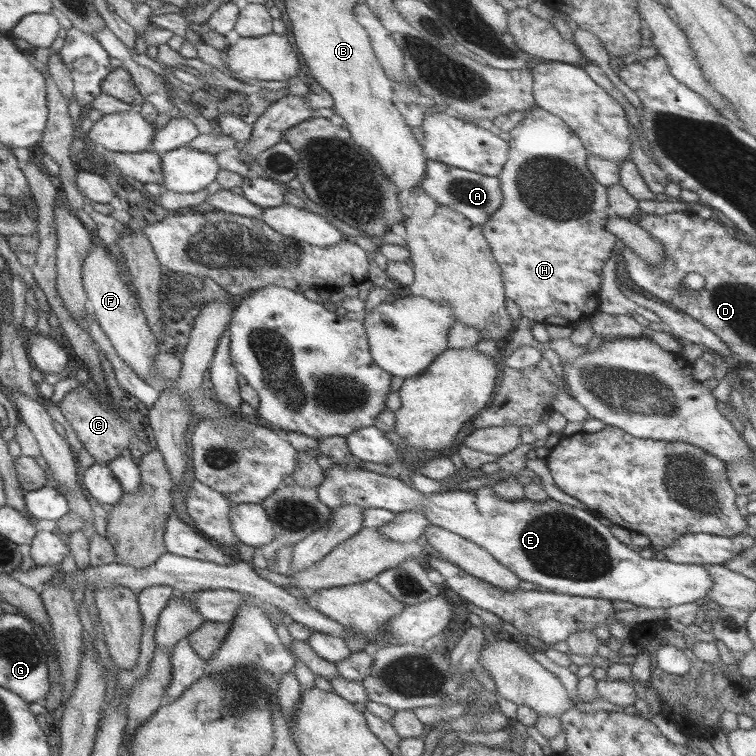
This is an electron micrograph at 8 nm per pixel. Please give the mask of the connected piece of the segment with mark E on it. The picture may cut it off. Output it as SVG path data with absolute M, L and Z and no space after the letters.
M334 464L330 470L324 472L324 479L316 489L318 500L326 507L335 509L342 505L356 505L366 508L383 508L395 514L420 510L426 516L432 527L439 527L465 540L485 548L494 559L514 572L520 580L532 582L542 590L551 590L568 596L586 598L604 598L604 600L622 600L632 602L636 606L646 608L670 608L678 604L706 602L712 577L706 567L699 564L676 564L674 561L644 559L639 549L622 544L617 540L605 521L594 513L556 501L546 499L542 502L532 500L504 500L502 496L494 494L492 484L482 486L476 490L450 490L442 493L424 494L414 487L404 477L393 478L368 472L364 469L345 470Z

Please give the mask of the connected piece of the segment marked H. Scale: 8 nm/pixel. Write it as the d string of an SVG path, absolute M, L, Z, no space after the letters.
M542 108L530 109L525 112L525 117L508 132L510 140L508 144L507 160L498 174L500 180L500 189L502 194L502 203L494 214L482 225L482 234L488 240L491 255L498 262L500 270L502 270L502 282L504 284L504 292L506 298L514 300L521 310L521 316L526 317L529 321L535 320L540 324L556 324L556 326L574 326L583 318L591 316L599 308L599 295L602 277L602 267L605 262L614 256L615 252L620 248L619 239L611 232L608 232L606 223L608 222L608 203L607 189L602 184L598 184L588 170L586 160L588 160L588 151L584 148L582 141L578 135L558 116L542 110Z

